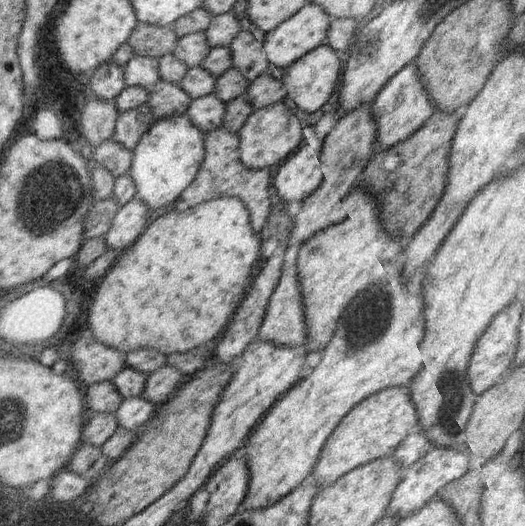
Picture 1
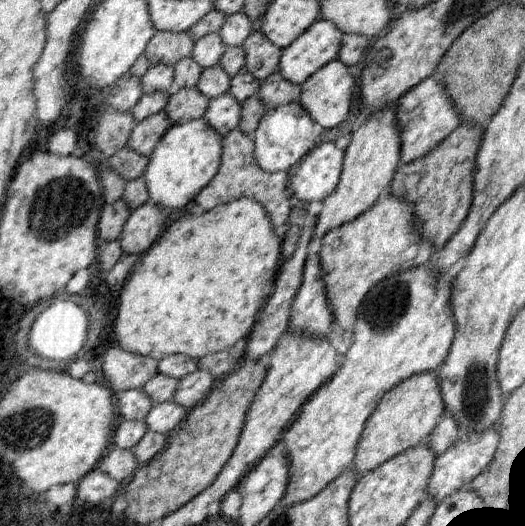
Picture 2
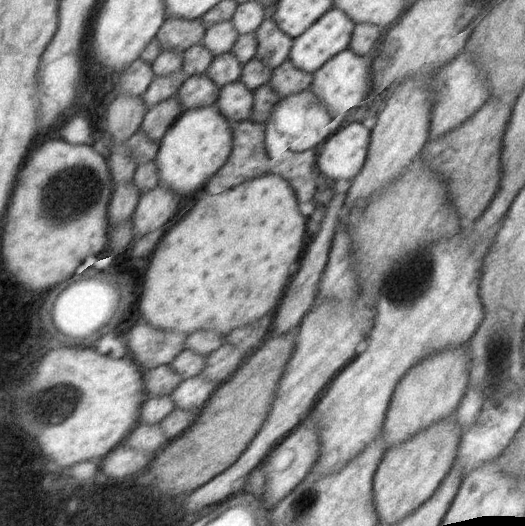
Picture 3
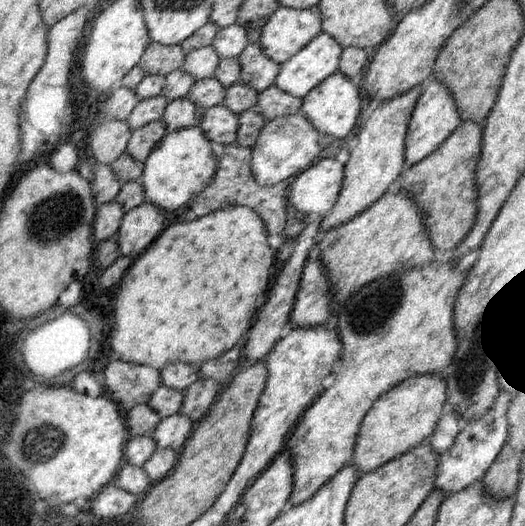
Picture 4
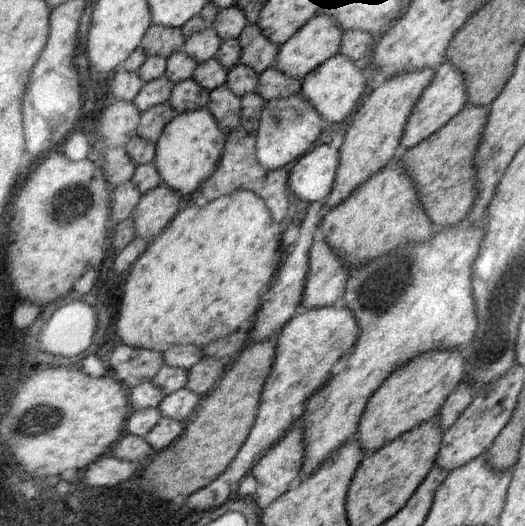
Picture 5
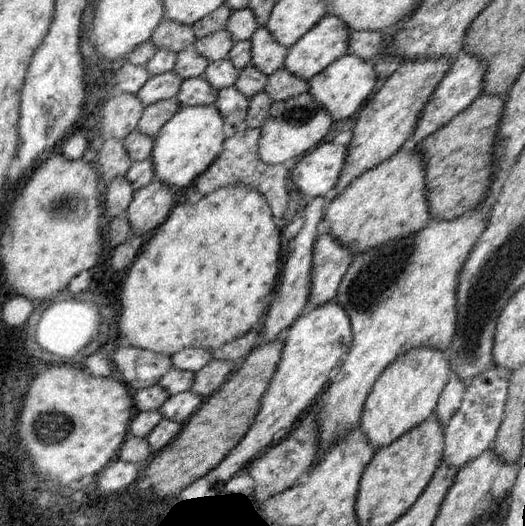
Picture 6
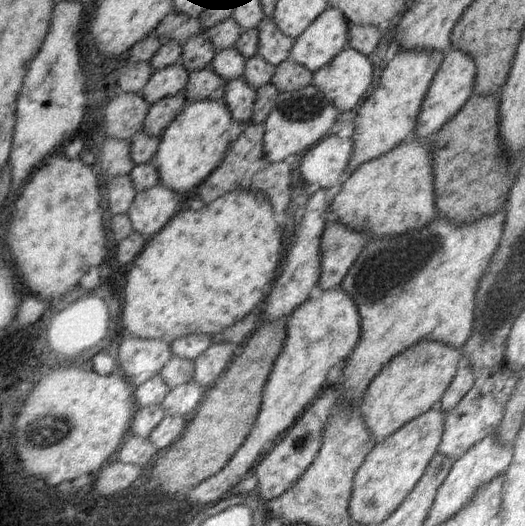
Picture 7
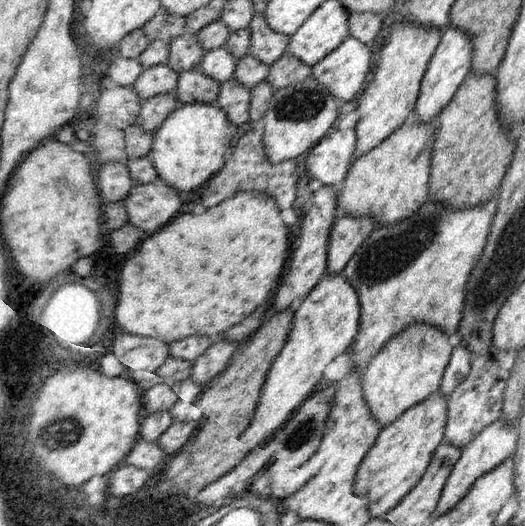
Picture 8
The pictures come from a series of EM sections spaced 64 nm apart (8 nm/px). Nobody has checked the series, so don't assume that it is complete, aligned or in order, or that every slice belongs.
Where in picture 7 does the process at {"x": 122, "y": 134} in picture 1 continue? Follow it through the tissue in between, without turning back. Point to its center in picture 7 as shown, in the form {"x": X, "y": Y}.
{"x": 160, "y": 115}

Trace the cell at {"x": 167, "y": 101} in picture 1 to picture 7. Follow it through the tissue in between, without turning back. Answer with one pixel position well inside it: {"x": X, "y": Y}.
{"x": 203, "y": 85}

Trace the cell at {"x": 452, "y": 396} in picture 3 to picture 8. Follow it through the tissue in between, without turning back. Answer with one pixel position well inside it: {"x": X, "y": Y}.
{"x": 408, "y": 368}

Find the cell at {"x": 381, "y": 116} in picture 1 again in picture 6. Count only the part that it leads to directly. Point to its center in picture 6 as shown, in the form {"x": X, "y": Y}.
{"x": 463, "y": 85}

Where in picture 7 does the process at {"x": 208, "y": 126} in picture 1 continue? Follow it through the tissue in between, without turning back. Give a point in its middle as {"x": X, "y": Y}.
{"x": 240, "y": 98}

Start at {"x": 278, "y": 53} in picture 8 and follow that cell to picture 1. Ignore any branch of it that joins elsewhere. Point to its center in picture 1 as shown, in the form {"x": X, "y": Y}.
{"x": 251, "y": 58}

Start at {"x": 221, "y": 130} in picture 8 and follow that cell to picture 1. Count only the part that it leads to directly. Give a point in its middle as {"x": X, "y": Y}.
{"x": 167, "y": 160}

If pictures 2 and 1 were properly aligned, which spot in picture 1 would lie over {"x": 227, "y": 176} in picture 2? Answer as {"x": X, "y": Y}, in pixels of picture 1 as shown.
{"x": 213, "y": 171}

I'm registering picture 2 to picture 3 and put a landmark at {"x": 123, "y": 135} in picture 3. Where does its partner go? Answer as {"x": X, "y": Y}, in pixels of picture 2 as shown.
{"x": 114, "y": 147}

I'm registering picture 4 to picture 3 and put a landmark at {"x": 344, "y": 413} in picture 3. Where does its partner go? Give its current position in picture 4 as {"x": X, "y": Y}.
{"x": 312, "y": 448}

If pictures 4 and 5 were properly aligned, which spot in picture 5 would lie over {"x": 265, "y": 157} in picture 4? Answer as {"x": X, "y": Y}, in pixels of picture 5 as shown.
{"x": 265, "y": 143}

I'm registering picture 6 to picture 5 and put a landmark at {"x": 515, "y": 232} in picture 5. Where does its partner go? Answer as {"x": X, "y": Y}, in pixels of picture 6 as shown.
{"x": 509, "y": 232}

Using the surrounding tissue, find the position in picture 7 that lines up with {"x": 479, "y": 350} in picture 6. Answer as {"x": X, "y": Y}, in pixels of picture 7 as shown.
{"x": 491, "y": 353}

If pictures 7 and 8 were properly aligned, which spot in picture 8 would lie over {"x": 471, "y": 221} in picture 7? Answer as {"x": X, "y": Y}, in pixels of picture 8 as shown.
{"x": 459, "y": 217}

